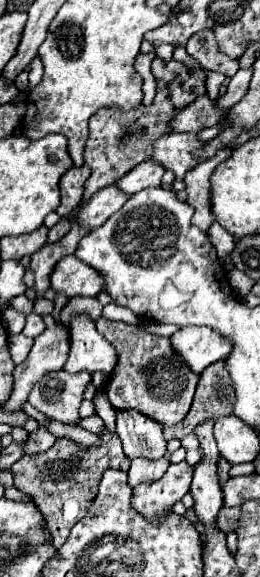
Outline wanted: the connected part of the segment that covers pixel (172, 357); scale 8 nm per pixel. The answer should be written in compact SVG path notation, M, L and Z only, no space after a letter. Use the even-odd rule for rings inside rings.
M103 316L97 320L97 332L103 334L117 350L117 364L105 384L105 394L111 406L115 410L137 410L163 426L179 424L191 408L199 376L173 352L169 338L151 334L141 326L113 322Z

